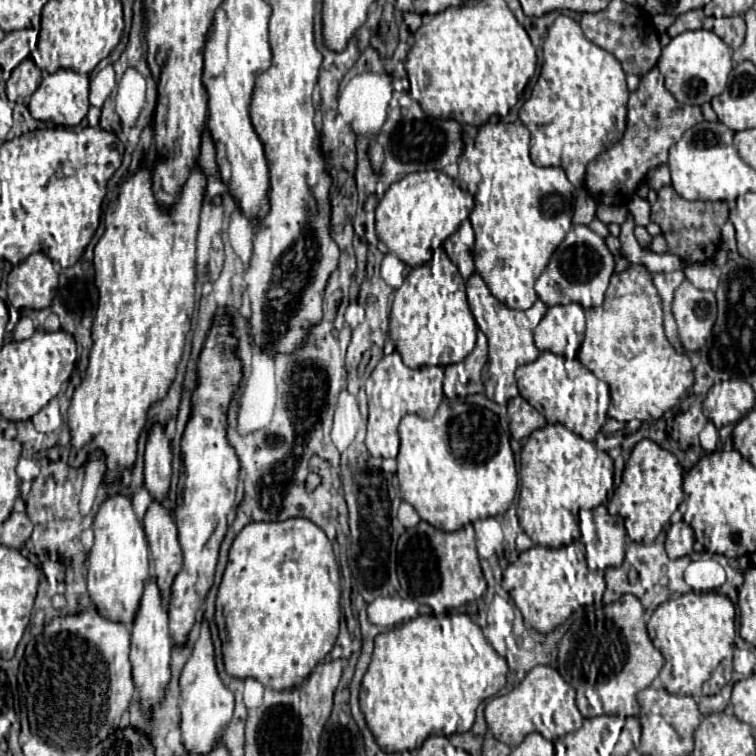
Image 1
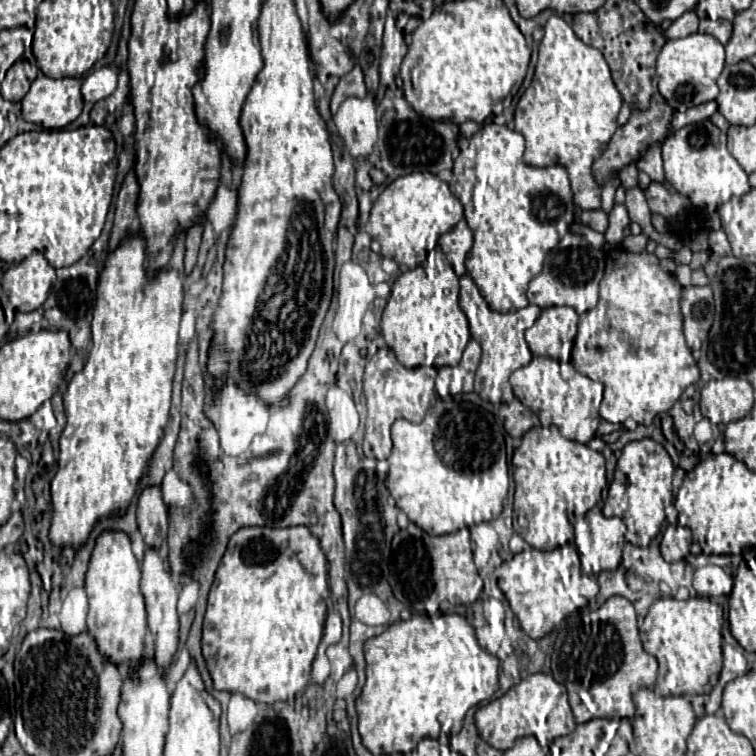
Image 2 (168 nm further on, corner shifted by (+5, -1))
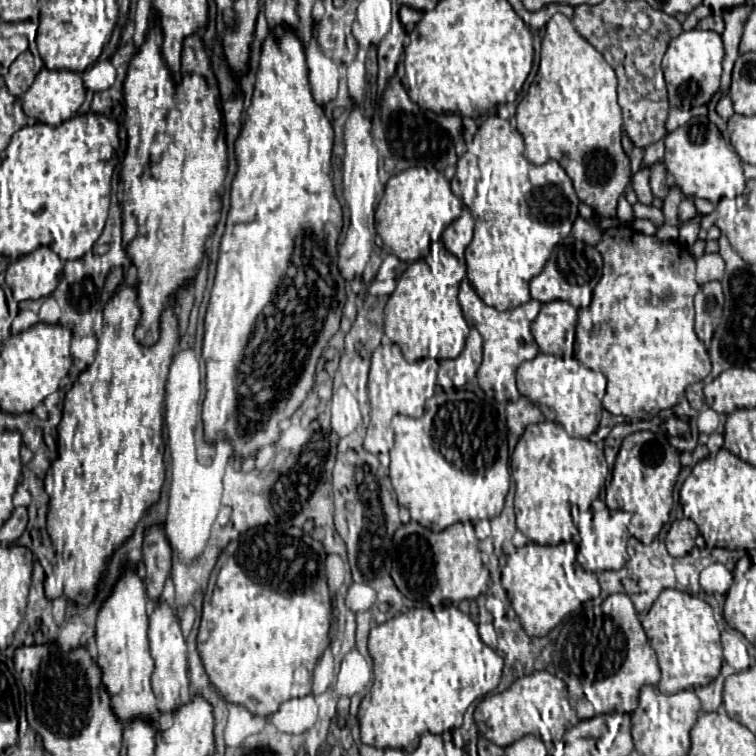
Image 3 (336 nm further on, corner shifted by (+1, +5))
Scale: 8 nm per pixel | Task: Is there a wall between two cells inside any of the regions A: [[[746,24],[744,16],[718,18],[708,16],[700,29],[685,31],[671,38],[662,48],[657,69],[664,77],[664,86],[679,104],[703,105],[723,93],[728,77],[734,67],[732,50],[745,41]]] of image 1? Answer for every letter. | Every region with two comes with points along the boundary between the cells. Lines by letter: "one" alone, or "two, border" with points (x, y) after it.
A: two, border (701, 28), (707, 28), (714, 32), (732, 49)

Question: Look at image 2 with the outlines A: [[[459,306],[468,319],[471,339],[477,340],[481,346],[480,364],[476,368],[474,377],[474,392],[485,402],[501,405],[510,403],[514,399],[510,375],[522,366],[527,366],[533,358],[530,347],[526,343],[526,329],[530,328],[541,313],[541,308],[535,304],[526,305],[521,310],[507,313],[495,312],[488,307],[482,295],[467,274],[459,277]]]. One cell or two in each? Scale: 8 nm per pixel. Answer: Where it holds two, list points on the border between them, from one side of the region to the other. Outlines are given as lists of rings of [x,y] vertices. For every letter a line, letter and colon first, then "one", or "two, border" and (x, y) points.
A: one

